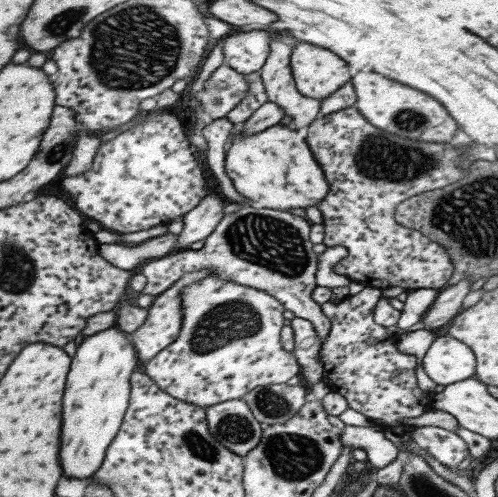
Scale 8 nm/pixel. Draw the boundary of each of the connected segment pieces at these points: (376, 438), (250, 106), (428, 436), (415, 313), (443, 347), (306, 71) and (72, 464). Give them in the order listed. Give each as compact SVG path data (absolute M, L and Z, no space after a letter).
M344 425L341 434L343 446L361 448L366 453L366 460L373 466L387 466L397 456L398 450L386 440L381 426L372 427Z
M258 71L243 75L243 80L247 82L247 93L243 99L233 109L229 110L224 116L233 124L242 123L247 120L251 113L267 101L262 80L259 78Z
M419 426L410 432L410 441L451 471L463 472L457 465L467 458L468 450L457 434L437 426Z
M431 288L406 290L407 296L395 326L398 329L409 330L411 326L420 322L423 314L428 310L428 306L433 303L437 292L437 289Z
M443 332L437 333L421 360L427 377L441 386L469 379L475 372L471 350Z
M295 43L289 64L295 88L312 99L323 100L350 80L344 60L313 44Z
M115 326L83 337L76 346L61 400L59 464L63 476L85 480L99 468L128 405L129 377L139 368L129 334L119 331Z

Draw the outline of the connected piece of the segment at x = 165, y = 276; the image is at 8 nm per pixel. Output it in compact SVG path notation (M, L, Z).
M244 204L235 209L231 214L223 215L223 218L219 220L216 226L213 227L213 230L205 237L205 240L203 240L203 246L199 250L185 249L183 251L179 251L179 254L181 254L181 256L179 256L179 260L151 259L149 261L144 261L139 267L141 268L140 273L146 278L146 283L140 291L140 294L151 294L151 296L157 296L161 294L161 292L167 290L167 288L181 277L181 275L193 272L193 270L201 270L201 268L210 268L209 274L217 275L221 280L235 281L235 283L241 284L241 286L254 288L258 291L263 291L269 294L269 296L273 296L274 300L277 300L281 305L283 305L284 310L288 310L293 313L296 318L307 320L313 326L315 335L317 336L317 339L321 340L322 344L322 342L327 339L330 330L330 323L329 320L321 313L320 305L316 304L311 298L311 292L313 292L313 288L316 286L314 276L316 271L317 254L314 252L314 244L312 244L308 239L310 225L310 221L303 217L295 216L289 211L276 211L270 208L256 206L255 204Z

